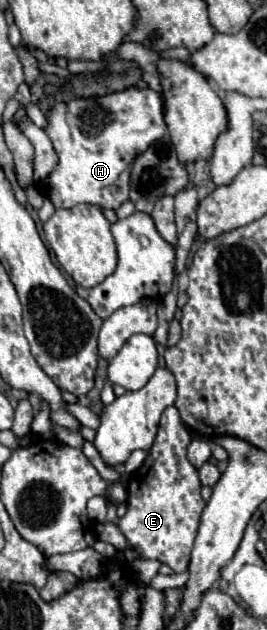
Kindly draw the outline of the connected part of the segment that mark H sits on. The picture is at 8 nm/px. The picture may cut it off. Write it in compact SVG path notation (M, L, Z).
M128 88L96 100L74 98L68 104L56 104L46 118L48 128L44 130L52 136L60 158L46 190L56 208L72 208L86 202L118 210L128 200L128 178L134 158L166 134L164 98L150 88Z

